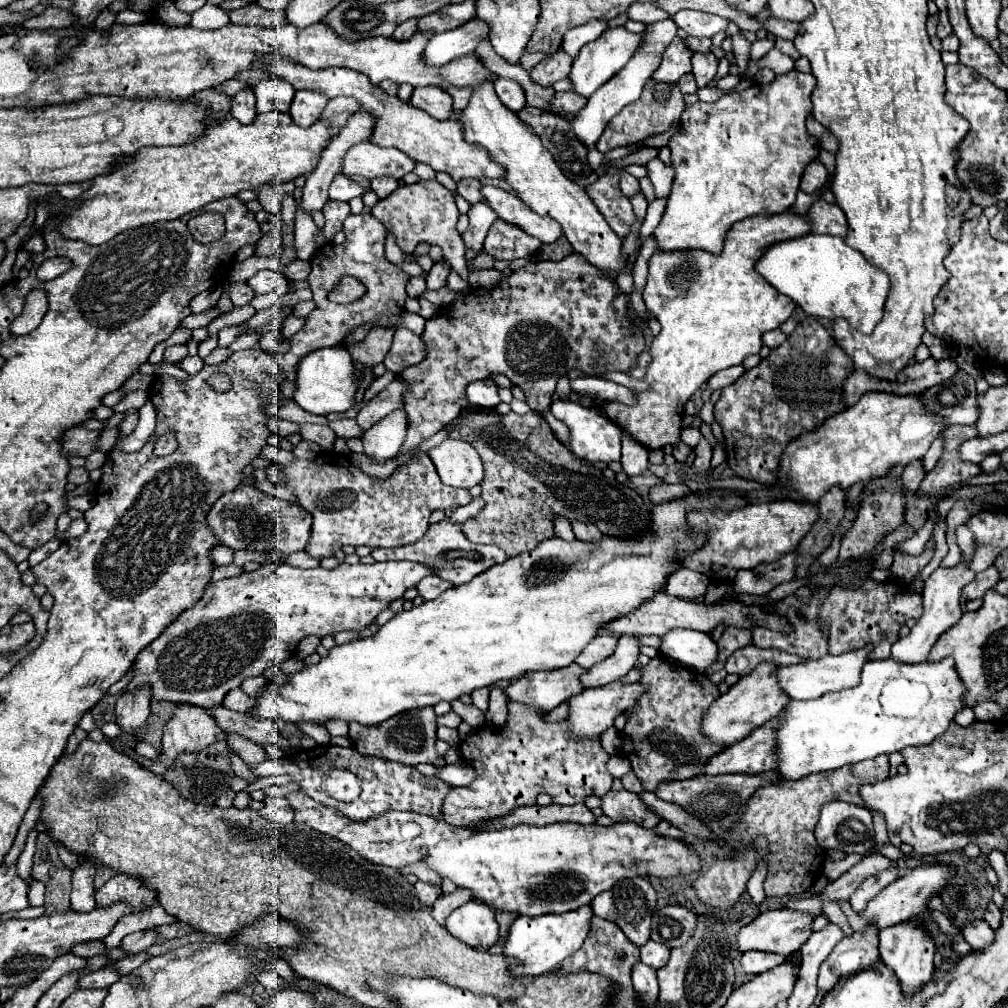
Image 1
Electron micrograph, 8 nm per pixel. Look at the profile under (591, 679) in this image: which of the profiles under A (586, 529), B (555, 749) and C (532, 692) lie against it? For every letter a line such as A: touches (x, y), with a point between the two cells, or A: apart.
A: apart
B: apart
C: touches (581, 679)

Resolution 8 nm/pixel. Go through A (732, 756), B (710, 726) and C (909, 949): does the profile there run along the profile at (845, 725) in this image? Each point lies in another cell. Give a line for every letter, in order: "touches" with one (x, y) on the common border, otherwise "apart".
A: touches (775, 745)
B: touches (784, 708)
C: apart

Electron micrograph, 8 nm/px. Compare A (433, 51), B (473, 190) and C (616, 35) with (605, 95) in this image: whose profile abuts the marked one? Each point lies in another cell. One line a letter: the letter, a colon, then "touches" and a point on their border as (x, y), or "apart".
A: apart
B: apart
C: touches (620, 68)

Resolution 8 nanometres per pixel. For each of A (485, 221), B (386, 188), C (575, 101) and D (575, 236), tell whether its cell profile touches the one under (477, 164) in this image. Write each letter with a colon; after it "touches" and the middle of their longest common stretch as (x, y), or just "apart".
A: apart
B: apart
C: apart
D: touches (481, 146)

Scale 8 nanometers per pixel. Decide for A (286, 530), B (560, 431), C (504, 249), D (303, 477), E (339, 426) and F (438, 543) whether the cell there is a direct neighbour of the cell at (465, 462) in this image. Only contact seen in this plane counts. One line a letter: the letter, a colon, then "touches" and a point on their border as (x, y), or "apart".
A: apart
B: apart
C: apart
D: touches (440, 478)
E: apart
F: apart

